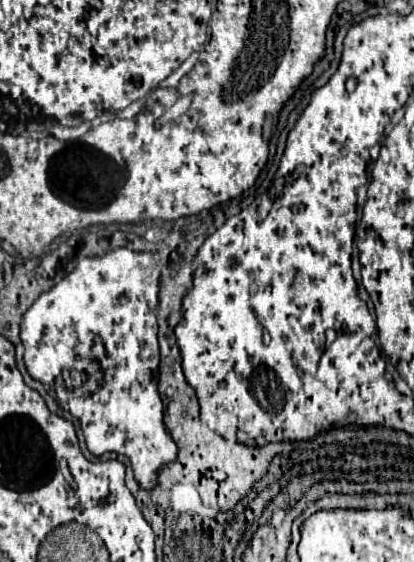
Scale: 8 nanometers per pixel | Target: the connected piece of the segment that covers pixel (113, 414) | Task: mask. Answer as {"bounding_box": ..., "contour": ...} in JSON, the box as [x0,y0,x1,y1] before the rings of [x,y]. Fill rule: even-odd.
{"bounding_box":[21,248,177,490],"contour":[[[115,248],[115,250],[109,250],[107,254],[101,254],[101,256],[91,256],[91,258],[81,258],[77,268],[63,280],[59,282],[57,286],[53,286],[51,290],[43,292],[35,302],[33,306],[25,312],[23,320],[21,320],[21,342],[25,346],[25,366],[27,366],[27,372],[31,374],[31,378],[43,382],[43,384],[49,384],[51,390],[55,392],[55,398],[59,402],[59,406],[67,412],[71,412],[75,418],[79,418],[81,422],[81,428],[83,428],[83,436],[85,436],[85,442],[87,442],[87,448],[91,454],[95,456],[101,456],[105,452],[115,452],[115,454],[123,454],[131,460],[133,464],[133,472],[135,472],[135,480],[139,482],[139,486],[143,490],[153,490],[157,486],[157,476],[161,472],[163,466],[171,464],[175,458],[177,458],[177,444],[173,440],[173,436],[167,432],[165,428],[165,422],[163,422],[163,400],[159,396],[159,390],[157,390],[157,376],[159,376],[159,342],[157,342],[157,332],[159,332],[159,324],[157,324],[157,306],[159,306],[159,280],[161,280],[161,262],[151,254],[151,252],[135,252],[135,250],[129,250],[129,248]],[[95,340],[101,340],[105,344],[105,350],[107,350],[107,358],[103,360],[103,370],[105,370],[105,380],[103,380],[103,388],[95,394],[91,392],[77,392],[77,388],[81,388],[87,380],[89,380],[89,374],[87,370],[77,370],[73,364],[75,360],[83,358],[83,356],[89,356]]]}

